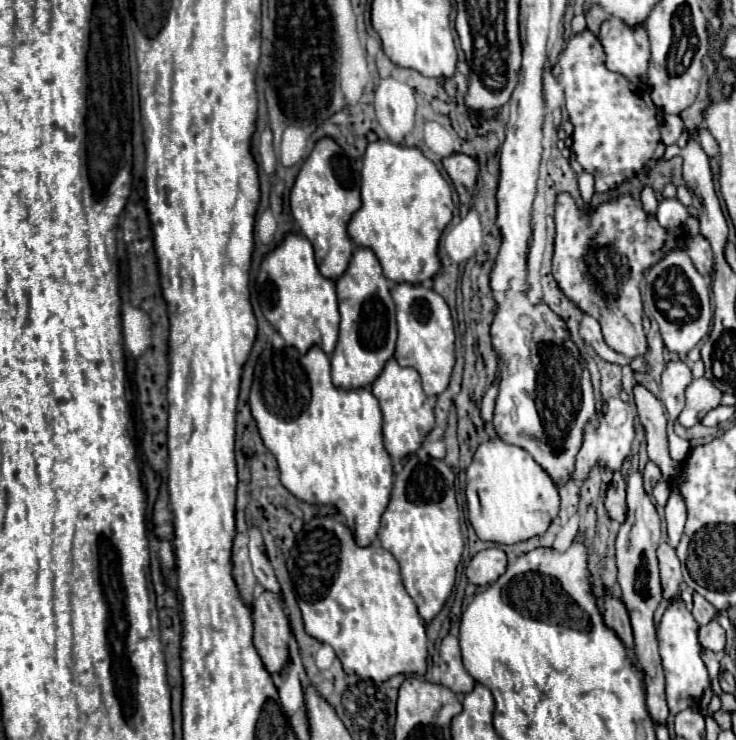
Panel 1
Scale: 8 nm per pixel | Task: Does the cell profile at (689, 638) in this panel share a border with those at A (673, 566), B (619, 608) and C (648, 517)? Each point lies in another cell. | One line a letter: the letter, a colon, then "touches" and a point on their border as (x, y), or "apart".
A: touches (664, 612)
B: apart
C: touches (663, 673)

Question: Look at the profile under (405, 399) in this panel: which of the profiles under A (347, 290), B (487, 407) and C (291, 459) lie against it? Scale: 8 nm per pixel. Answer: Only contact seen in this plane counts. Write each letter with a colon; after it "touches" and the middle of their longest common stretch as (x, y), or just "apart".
A: touches (380, 372)
B: apart
C: touches (381, 424)

